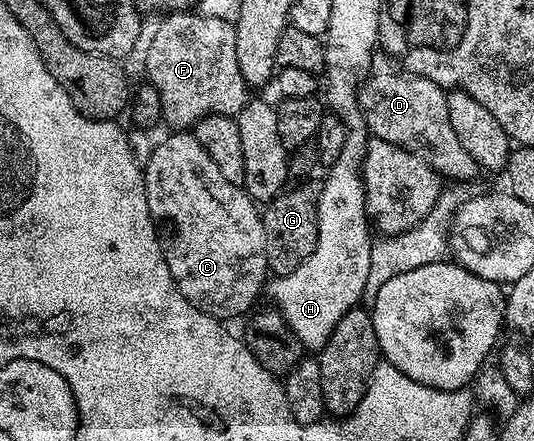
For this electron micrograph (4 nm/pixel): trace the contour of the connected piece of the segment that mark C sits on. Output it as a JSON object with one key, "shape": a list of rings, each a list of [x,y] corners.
{"shape":[[[175,130],[170,134],[172,136],[165,137],[152,150],[143,168],[149,214],[159,233],[159,245],[165,254],[169,274],[173,282],[177,282],[181,294],[189,298],[191,305],[209,313],[216,320],[227,322],[230,316],[246,317],[256,307],[255,299],[259,292],[261,296],[269,280],[260,205],[251,199],[243,187],[228,182],[221,175],[217,162],[209,158],[205,146],[197,142],[194,134],[187,130]]]}

